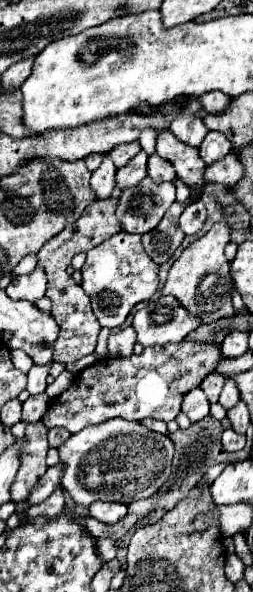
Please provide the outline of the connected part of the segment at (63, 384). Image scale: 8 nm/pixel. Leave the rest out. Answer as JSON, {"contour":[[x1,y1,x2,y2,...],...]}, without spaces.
{"contour":[[64,370,64,372,52,382,52,386,46,388,46,394,48,394,50,398,58,398,58,396,72,384,72,378,74,378,74,374,70,374,68,370]]}

